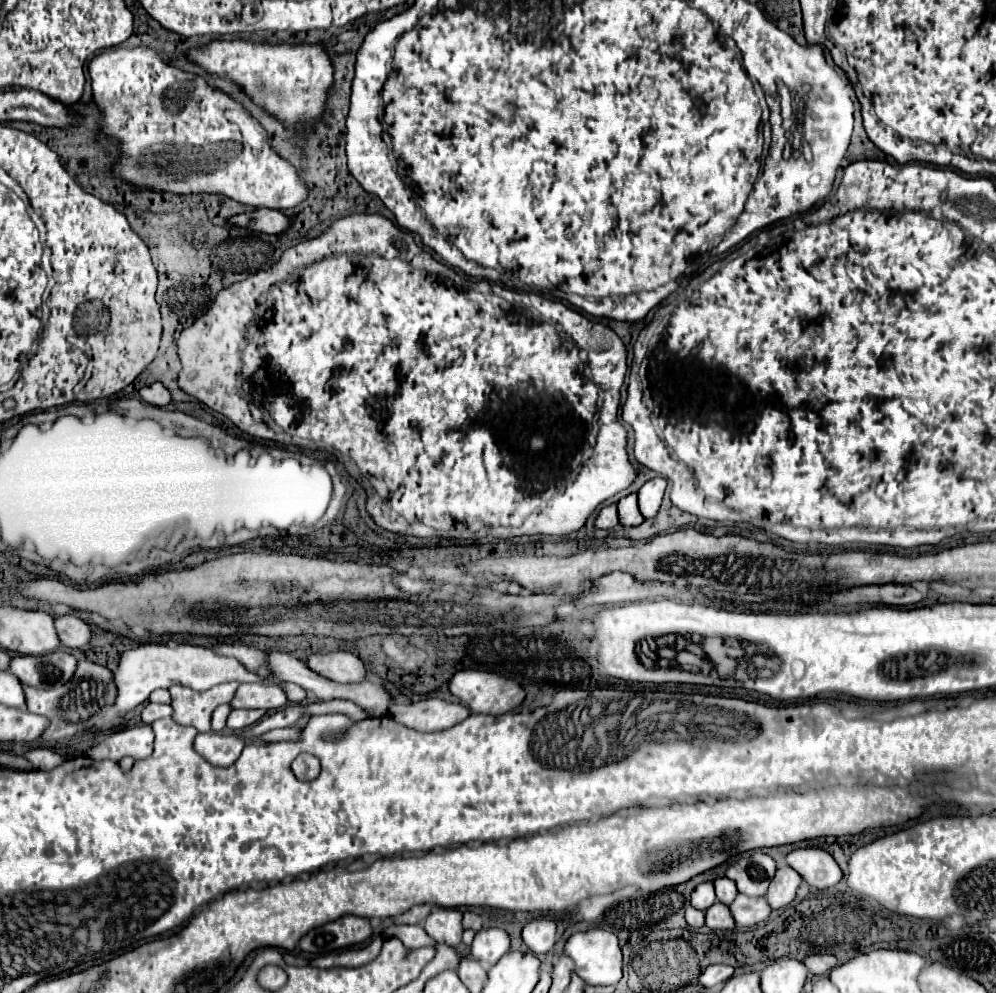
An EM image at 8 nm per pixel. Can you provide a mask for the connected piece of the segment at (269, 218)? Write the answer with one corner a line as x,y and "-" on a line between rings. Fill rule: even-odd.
254,210
250,218
252,218
250,228
256,232
266,232
266,234
282,234
292,224
290,218
286,218
278,210

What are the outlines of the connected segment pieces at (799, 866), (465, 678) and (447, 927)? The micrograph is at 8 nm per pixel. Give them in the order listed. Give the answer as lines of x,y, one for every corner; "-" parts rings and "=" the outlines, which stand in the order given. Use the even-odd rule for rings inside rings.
822,848
792,850
786,856
786,864
792,866
810,886
820,890
838,884
842,878
842,870
836,860
=
480,670
456,672
448,688
474,714
506,714
518,708
526,696
514,680
=
432,908
430,916
424,920
426,934
436,940
438,944
446,946
458,946
462,936
462,912
454,908

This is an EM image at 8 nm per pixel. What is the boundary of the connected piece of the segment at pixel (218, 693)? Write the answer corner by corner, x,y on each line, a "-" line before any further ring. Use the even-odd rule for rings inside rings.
224,682
210,690
196,692
186,686
170,686
174,722
180,726
194,726
198,732
210,732
210,714
216,706
230,702
240,682

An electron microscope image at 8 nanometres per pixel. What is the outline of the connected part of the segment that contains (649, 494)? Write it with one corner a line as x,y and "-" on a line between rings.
652,478
648,480
640,490
638,490
638,506
640,506
640,512
644,518
654,518
658,508
660,508
660,502
662,502
662,496
664,496
664,490
666,490
666,480
664,478

